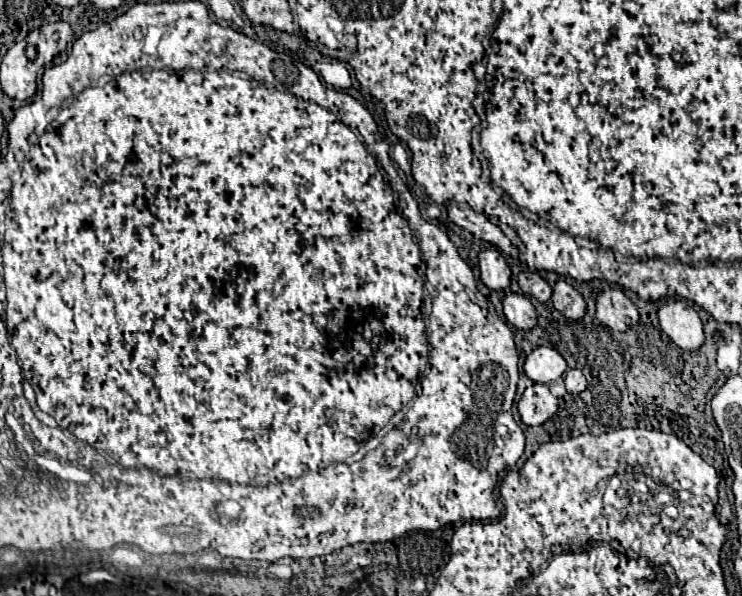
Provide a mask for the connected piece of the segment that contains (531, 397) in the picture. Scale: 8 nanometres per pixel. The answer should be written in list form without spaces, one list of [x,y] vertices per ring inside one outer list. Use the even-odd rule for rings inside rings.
[[[539,383],[529,385],[517,403],[521,421],[531,427],[545,423],[549,417],[557,413],[557,409],[559,409],[557,397],[551,395],[547,385],[539,385]]]

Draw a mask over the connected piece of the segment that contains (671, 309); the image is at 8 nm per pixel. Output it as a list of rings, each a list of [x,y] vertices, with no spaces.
[[[669,301],[659,309],[661,329],[671,337],[671,341],[685,351],[699,351],[705,341],[703,323],[687,301]]]

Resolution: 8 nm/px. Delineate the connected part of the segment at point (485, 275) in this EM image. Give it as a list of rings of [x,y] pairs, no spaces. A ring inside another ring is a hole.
[[[491,247],[479,253],[479,269],[481,269],[481,281],[491,291],[505,291],[511,285],[511,269],[503,255]]]

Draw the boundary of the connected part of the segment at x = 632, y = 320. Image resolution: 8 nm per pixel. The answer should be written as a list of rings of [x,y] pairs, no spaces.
[[[611,285],[597,297],[597,319],[611,331],[627,331],[639,323],[639,311],[619,285]]]

